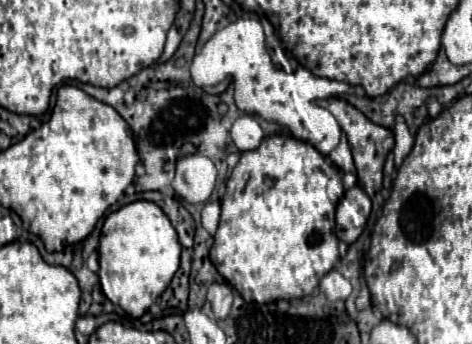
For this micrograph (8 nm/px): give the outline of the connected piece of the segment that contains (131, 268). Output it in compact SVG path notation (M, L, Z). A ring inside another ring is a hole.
M134 201L110 213L100 237L100 285L104 295L120 305L132 319L142 317L166 291L180 267L180 241L164 211L150 201Z

